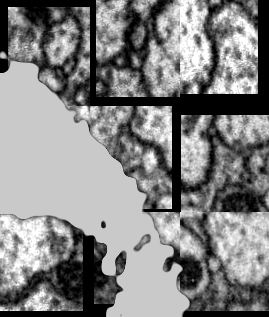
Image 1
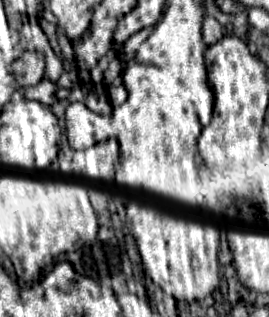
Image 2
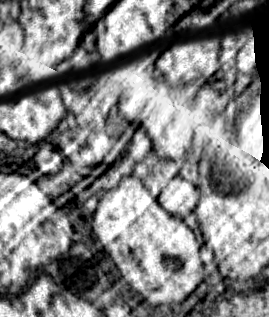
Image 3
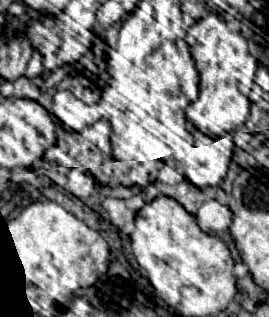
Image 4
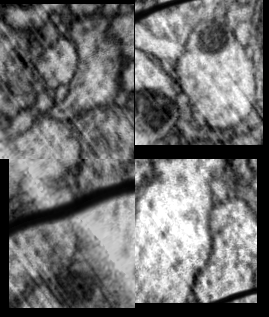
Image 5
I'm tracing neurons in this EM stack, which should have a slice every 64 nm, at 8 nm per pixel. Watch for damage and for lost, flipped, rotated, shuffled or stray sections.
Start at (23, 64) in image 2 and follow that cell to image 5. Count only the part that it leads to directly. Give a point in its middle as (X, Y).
(58, 66)

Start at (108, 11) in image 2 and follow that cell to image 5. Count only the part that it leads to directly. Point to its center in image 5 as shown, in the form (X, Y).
(95, 84)

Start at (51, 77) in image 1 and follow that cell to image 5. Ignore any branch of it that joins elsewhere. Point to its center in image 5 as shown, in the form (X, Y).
(44, 103)

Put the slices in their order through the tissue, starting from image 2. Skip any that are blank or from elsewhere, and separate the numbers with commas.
2, 4, 3, 1, 5

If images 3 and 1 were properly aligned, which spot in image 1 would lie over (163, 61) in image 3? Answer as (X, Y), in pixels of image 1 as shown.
(219, 122)

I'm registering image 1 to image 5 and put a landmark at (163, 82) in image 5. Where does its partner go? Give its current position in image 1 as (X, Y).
(194, 242)

